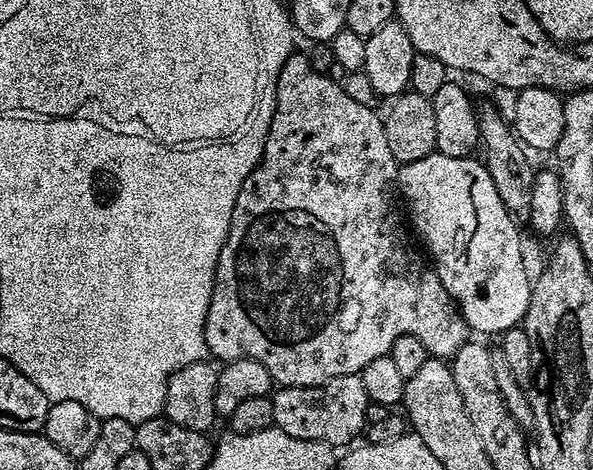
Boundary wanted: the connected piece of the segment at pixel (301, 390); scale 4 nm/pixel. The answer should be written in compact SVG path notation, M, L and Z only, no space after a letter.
M360 374L332 378L321 386L287 386L278 389L272 400L277 429L287 432L287 436L292 438L326 442L328 446L340 448L366 429L364 412L370 401L367 392L363 392Z

